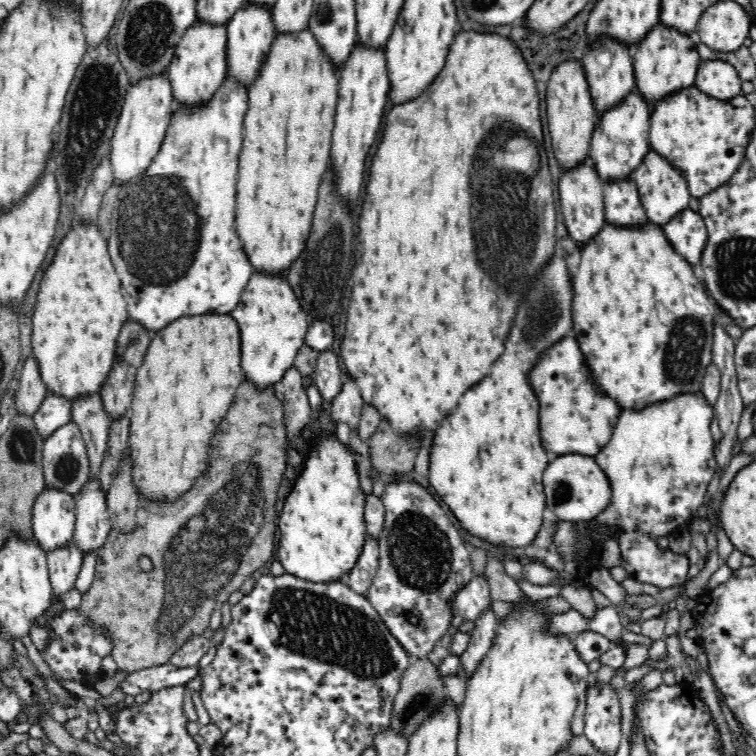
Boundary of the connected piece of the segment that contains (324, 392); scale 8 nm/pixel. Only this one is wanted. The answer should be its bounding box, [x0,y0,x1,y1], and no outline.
[312,352,348,402]

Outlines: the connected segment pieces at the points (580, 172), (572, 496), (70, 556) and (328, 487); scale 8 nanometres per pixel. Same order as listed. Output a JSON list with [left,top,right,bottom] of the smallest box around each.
[[557,162,607,248],[542,454,610,521],[47,544,82,602],[278,434,367,584]]

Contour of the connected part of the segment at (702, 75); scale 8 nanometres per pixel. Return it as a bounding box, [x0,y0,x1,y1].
[693,59,742,102]

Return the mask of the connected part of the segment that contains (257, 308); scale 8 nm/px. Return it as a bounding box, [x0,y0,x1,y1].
[231,275,309,394]

